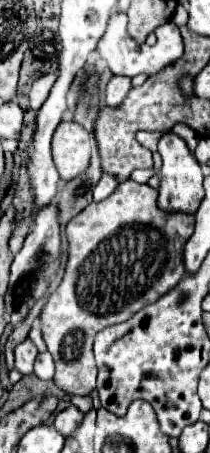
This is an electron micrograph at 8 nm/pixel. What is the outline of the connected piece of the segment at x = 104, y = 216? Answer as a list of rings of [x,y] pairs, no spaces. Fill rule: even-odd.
[[[124,181],[104,201],[90,203],[66,227],[68,263],[58,289],[48,297],[42,313],[42,337],[56,361],[54,383],[70,395],[90,395],[96,389],[96,363],[92,353],[94,335],[110,325],[128,321],[146,303],[158,301],[166,295],[184,275],[184,245],[194,231],[194,215],[160,213],[156,207],[158,191],[136,181]]]

